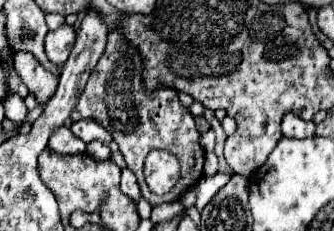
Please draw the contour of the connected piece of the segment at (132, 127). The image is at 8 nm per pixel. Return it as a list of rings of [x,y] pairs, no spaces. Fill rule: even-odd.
[[[109,31],[105,51],[91,71],[91,77],[79,95],[79,101],[75,109],[71,111],[73,121],[81,119],[93,119],[103,129],[107,129],[115,143],[119,145],[119,151],[123,153],[127,167],[135,173],[137,183],[141,187],[141,195],[151,205],[161,203],[173,203],[175,199],[181,199],[189,187],[193,187],[203,177],[203,159],[205,151],[199,145],[201,133],[195,127],[193,115],[187,107],[179,103],[179,97],[175,91],[161,87],[155,91],[155,95],[147,95],[143,91],[141,83],[141,55],[135,47],[131,47],[119,31]],[[153,149],[165,149],[173,153],[181,161],[181,177],[179,183],[165,195],[155,195],[149,191],[145,177],[143,177],[143,161],[149,151]]]

